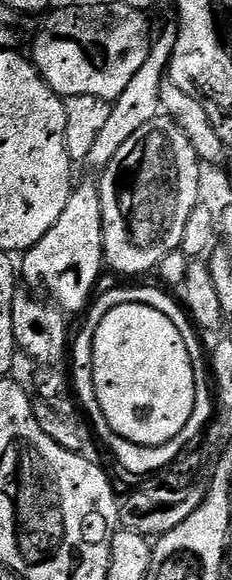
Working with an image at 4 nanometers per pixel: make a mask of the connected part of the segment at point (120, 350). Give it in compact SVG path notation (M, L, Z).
M145 303L119 305L99 321L93 342L93 384L99 409L103 409L103 417L107 417L107 425L111 425L119 437L127 437L127 441L135 441L135 445L144 447L174 442L177 434L189 427L191 413L197 404L195 373L179 329L175 329L159 309Z

